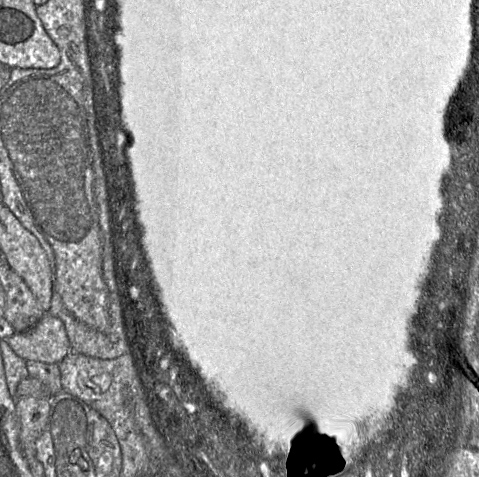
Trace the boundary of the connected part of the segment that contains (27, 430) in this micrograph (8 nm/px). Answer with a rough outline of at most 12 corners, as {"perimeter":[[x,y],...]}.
{"perimeter":[[50,399],[16,400],[21,448],[36,443],[46,427]]}

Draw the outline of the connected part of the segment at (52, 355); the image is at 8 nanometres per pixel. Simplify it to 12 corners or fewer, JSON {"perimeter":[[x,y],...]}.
{"perimeter":[[44,313],[7,340],[26,361],[60,363],[71,351],[63,321]]}

